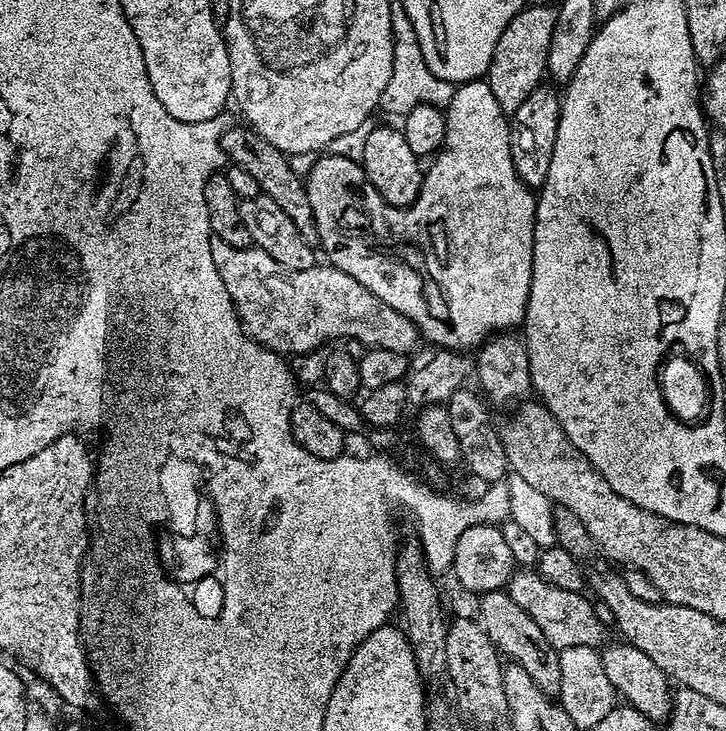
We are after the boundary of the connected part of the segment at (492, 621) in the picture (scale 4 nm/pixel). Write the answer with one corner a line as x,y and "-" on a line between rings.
507,591
485,592
480,597
480,616
479,623
483,624
484,632
490,638
490,642
496,651
508,656
513,665
526,670
527,674
534,680
536,686
551,698
559,697
560,687
562,686
562,668
559,665
560,653
557,649
546,642
542,630
538,630
538,624
534,618
530,618
522,610
522,606
514,602

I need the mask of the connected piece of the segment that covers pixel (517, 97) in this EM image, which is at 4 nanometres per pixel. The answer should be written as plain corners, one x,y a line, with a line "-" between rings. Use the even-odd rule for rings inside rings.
553,5
525,7
511,20
499,38
486,79
499,108
505,115
511,116
515,113
534,89
541,85
543,81
541,78
545,77
547,71
549,48
552,45
554,23
557,22
558,12
559,9

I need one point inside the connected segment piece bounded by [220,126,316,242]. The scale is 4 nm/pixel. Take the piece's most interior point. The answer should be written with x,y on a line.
271,169

